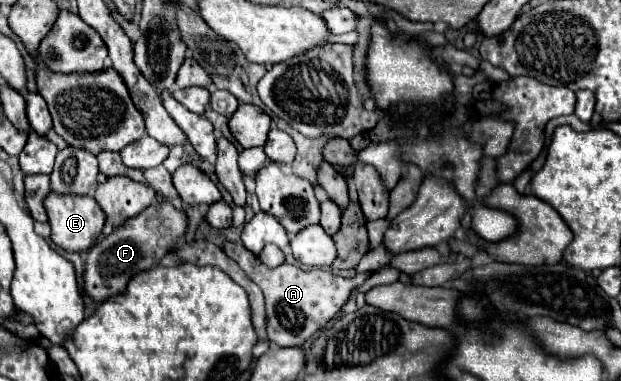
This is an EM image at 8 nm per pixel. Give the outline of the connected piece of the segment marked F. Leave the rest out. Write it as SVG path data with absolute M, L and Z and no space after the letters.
M154 202L136 218L126 220L110 236L102 238L88 250L84 268L84 292L94 302L102 302L118 292L124 292L132 276L158 264L158 260L166 252L170 252L178 238L184 234L186 234L186 214L182 210L176 210L168 202Z

